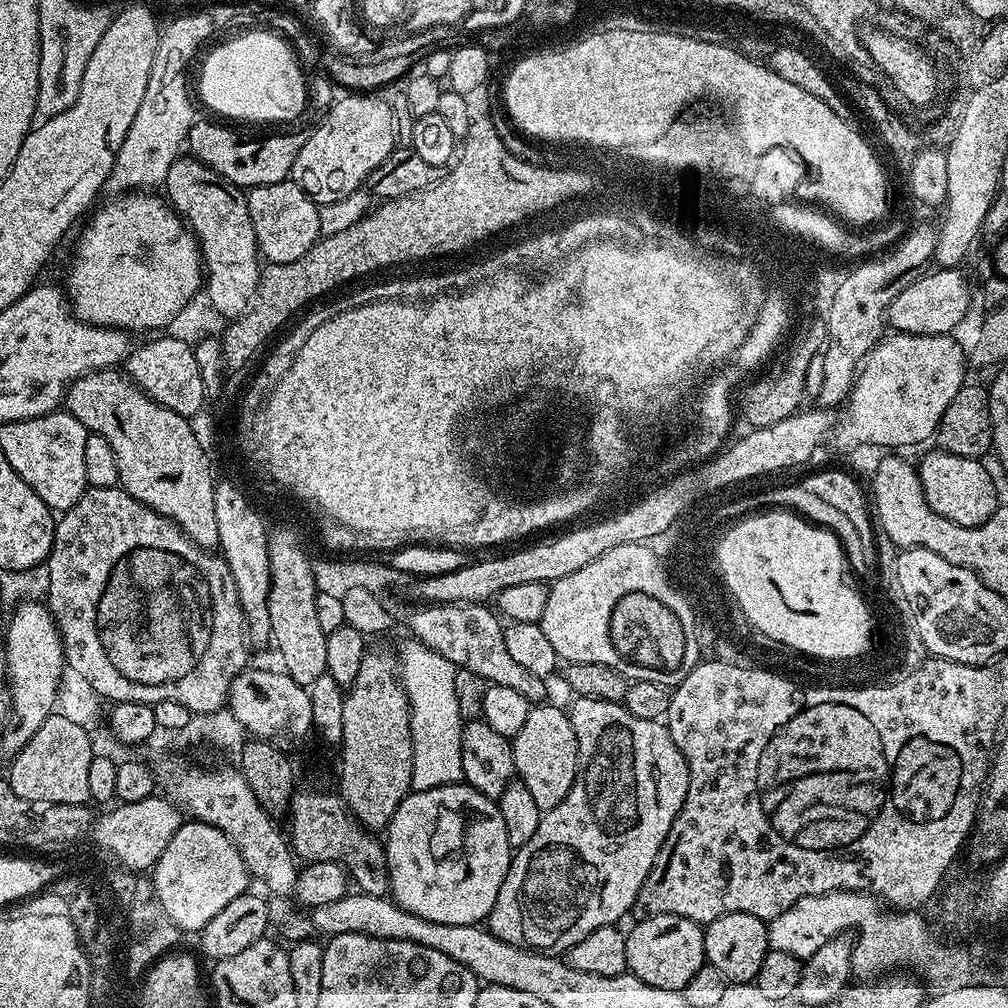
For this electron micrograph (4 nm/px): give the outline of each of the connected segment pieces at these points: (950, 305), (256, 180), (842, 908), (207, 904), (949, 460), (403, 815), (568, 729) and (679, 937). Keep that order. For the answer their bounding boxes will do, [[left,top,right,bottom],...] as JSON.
[[886,268,972,336],[186,118,306,190],[767,892,892,958],[150,819,250,934],[918,451,998,528],[382,782,514,926],[511,702,576,813],[627,914,704,992]]

